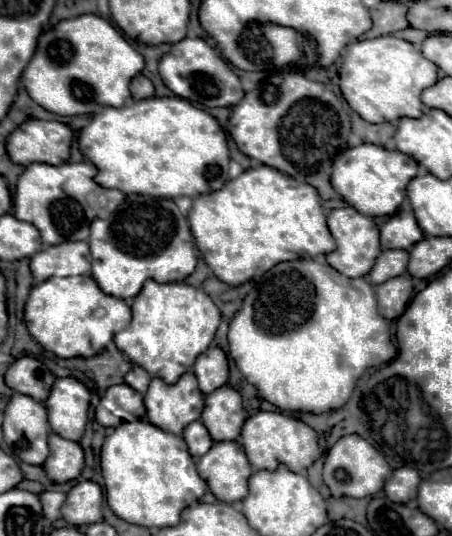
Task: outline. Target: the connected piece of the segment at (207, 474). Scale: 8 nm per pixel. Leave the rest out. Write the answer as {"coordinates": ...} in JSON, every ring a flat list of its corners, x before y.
{"coordinates":[[220,441,200,457,198,475,208,483,216,499,234,503,246,497,248,477,252,473,246,453,238,441]]}

